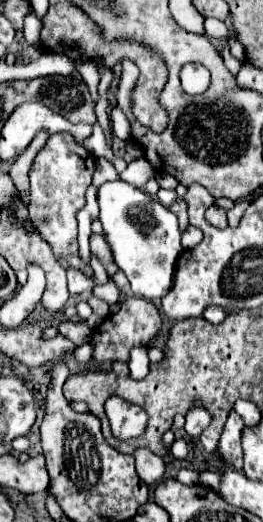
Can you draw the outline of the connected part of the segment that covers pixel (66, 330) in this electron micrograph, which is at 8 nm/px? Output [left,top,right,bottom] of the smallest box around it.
[58,321,90,345]

